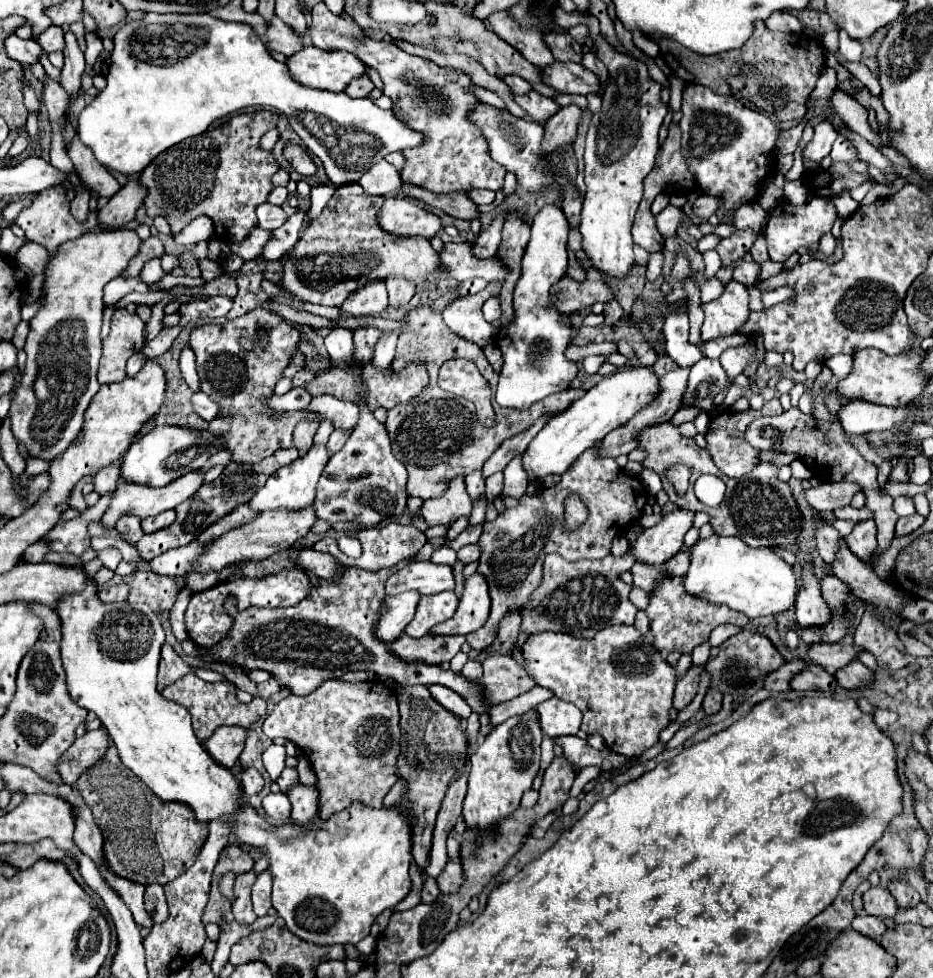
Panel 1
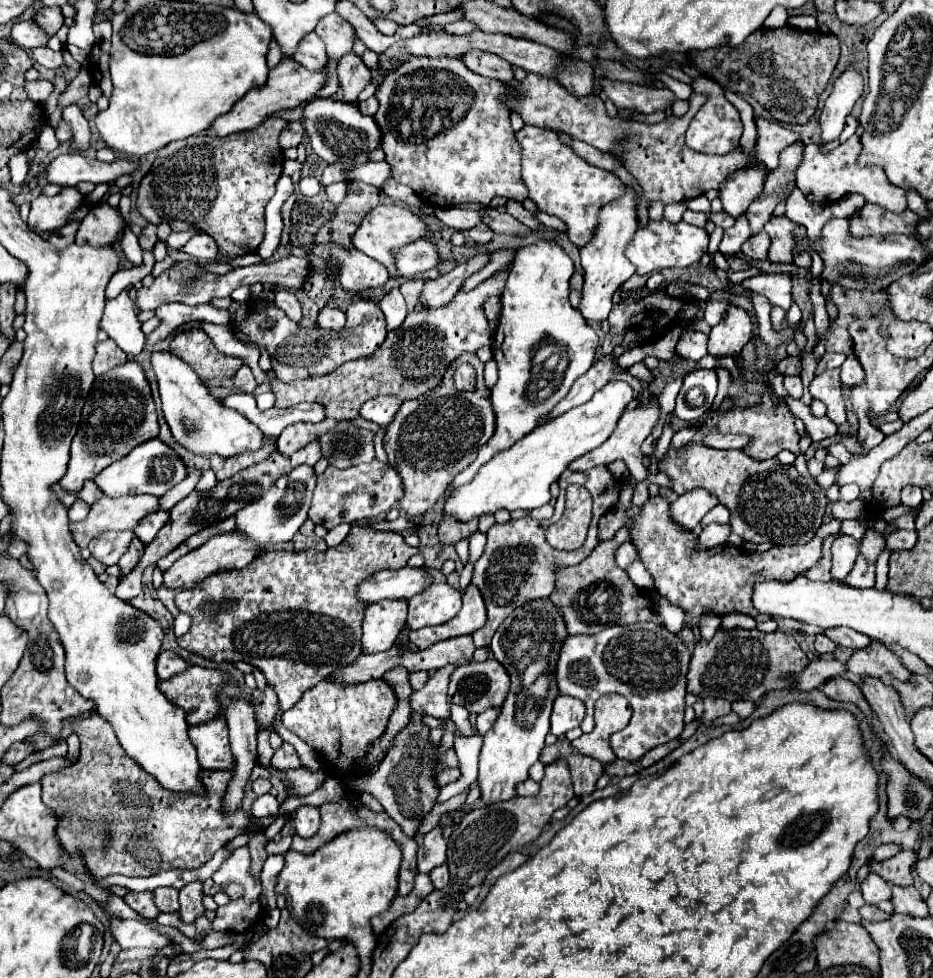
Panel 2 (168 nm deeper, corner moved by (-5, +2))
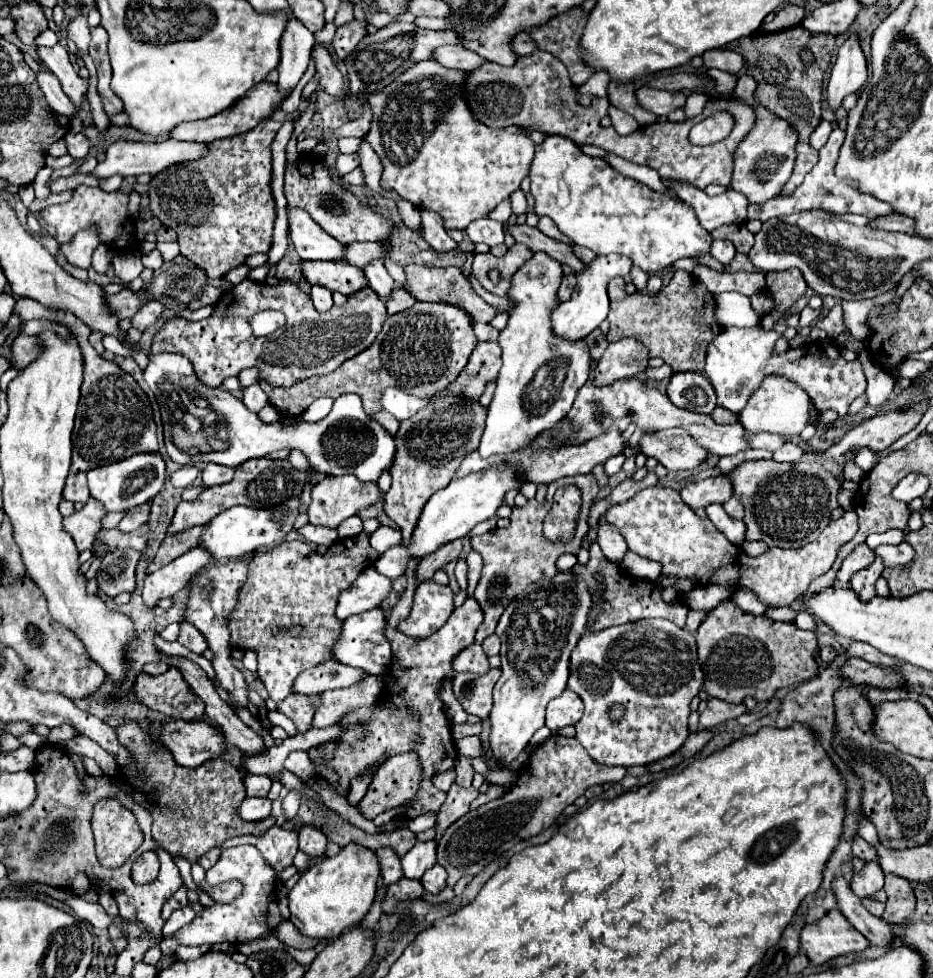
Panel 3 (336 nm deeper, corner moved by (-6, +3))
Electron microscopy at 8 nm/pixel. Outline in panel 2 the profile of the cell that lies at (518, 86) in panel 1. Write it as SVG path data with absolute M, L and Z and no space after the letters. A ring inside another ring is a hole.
M467 52L463 56L465 64L469 70L481 74L481 76L487 76L487 78L495 78L495 80L501 80L501 82L507 82L507 80L513 80L513 72L511 72L511 66L501 60L499 56L495 54L489 54L489 52Z

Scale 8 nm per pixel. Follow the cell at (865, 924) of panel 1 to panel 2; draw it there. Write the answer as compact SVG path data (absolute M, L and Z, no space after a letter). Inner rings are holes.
M863 904L859 908L859 914L861 914L861 918L867 918L867 920L887 920L887 916L889 916L883 910L879 910L877 906L871 906L871 904Z

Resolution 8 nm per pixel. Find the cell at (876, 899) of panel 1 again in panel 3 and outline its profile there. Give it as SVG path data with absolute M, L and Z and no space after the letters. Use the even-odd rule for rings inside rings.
M866 863L860 873L854 873L850 887L860 899L870 897L872 893L884 887L884 871L880 869L878 863Z

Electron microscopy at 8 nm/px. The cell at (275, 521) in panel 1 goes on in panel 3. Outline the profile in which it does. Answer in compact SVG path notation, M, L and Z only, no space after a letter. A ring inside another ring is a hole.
M194 547L188 553L174 559L172 563L158 569L156 573L148 575L142 591L146 605L156 605L158 599L176 595L182 587L188 585L188 579L192 579L192 575L196 575L200 567L208 567L208 563L212 561L214 559L208 557L204 547Z

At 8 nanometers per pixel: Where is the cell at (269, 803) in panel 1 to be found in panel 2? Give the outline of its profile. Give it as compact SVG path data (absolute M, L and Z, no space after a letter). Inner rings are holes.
M263 794L259 796L253 804L251 804L251 814L255 818L267 818L267 816L275 816L279 812L279 802L275 796L271 794Z

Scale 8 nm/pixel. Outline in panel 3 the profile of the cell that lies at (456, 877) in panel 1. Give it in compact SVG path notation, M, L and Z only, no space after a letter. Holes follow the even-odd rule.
M434 865L432 869L426 871L426 875L420 881L428 893L436 895L446 887L446 871L440 865Z

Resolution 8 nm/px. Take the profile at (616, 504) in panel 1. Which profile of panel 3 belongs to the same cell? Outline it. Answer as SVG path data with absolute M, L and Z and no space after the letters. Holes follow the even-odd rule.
M576 475L576 477L564 477L558 479L554 483L548 485L548 497L546 503L540 505L536 499L530 499L526 507L514 507L512 515L510 515L510 525L506 529L494 529L490 533L484 533L480 537L472 537L472 547L484 557L484 569L482 569L482 577L476 585L474 597L478 597L478 603L484 611L484 623L478 627L476 631L476 643L482 643L488 635L494 633L496 623L500 619L500 615L504 613L504 607L508 607L508 603L520 593L524 591L526 583L534 583L540 579L552 579L552 575L558 575L560 569L556 567L556 561L560 559L560 555L564 553L578 553L582 547L584 537L588 535L588 515L590 515L590 507L594 503L598 495L598 487L596 487L596 479L594 475ZM562 485L576 485L582 489L582 511L580 511L580 519L578 519L578 531L576 537L566 543L566 545L552 545L550 541L546 541L542 537L542 521L546 517L546 511L552 507L552 497L556 493L558 487Z

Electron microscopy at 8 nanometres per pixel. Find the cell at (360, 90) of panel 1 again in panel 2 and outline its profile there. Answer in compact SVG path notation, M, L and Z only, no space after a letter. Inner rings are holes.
M353 50L339 58L337 72L339 72L341 88L343 88L343 98L347 102L357 100L359 92L371 82L369 68L363 64L363 60Z

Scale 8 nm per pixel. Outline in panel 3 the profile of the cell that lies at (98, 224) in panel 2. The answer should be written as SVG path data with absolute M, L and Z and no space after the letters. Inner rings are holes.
M86 227L84 231L78 231L70 243L60 245L60 251L72 265L88 269L92 263L92 253L98 245L100 237L96 235L96 227Z

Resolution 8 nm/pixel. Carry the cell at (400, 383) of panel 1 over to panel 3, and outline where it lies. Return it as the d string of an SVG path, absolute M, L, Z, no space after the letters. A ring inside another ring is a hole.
M416 303L408 311L390 315L386 319L380 335L372 343L372 347L368 351L362 351L360 355L344 361L332 375L304 379L300 383L294 383L288 389L284 389L284 387L273 387L264 380L260 380L259 385L262 391L268 396L270 404L274 405L282 415L300 415L318 397L338 399L344 393L356 393L362 399L364 411L368 415L374 415L374 413L380 411L382 391L386 387L390 387L390 385L400 387L408 395L418 395L418 397L432 397L432 395L436 395L436 391L442 391L468 365L468 359L470 359L472 351L476 349L476 341L478 339L476 339L474 329L472 329L472 319L468 319L468 313L466 311L460 311L460 307L452 307L450 303Z

